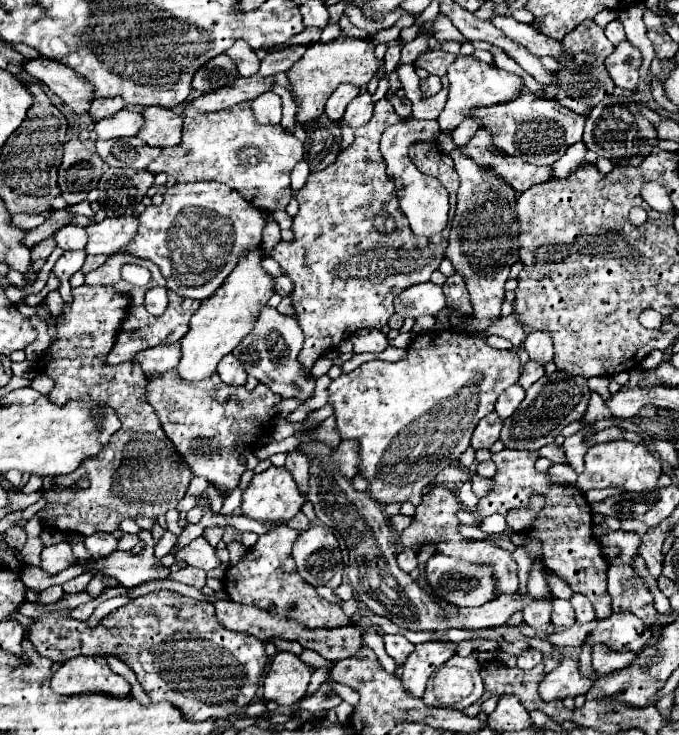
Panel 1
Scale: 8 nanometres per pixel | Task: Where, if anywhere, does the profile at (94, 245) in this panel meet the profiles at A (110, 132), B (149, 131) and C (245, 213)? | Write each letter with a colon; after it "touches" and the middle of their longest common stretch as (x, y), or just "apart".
A: apart
B: apart
C: touches (133, 237)

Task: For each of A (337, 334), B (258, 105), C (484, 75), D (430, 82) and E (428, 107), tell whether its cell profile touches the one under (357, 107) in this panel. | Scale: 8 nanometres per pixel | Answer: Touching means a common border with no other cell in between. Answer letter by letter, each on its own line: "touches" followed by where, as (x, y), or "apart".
A: touches (369, 119)
B: apart
C: apart
D: apart
E: apart

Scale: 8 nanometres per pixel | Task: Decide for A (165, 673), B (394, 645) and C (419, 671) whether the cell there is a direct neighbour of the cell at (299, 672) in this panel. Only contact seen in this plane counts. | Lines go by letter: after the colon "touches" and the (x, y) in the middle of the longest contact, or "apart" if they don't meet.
A: touches (266, 670)
B: apart
C: apart

